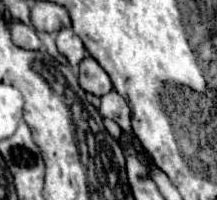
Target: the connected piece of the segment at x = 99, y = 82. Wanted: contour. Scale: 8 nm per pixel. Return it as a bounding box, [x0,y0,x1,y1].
[80,55,112,97]

